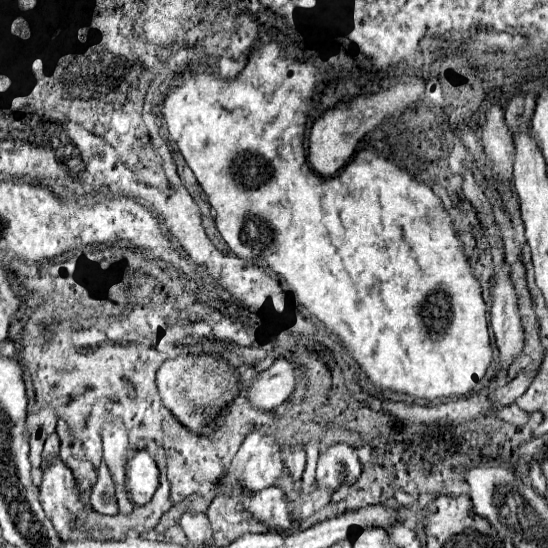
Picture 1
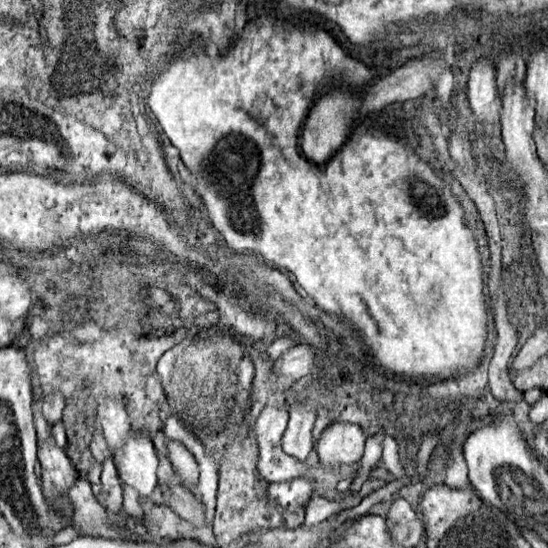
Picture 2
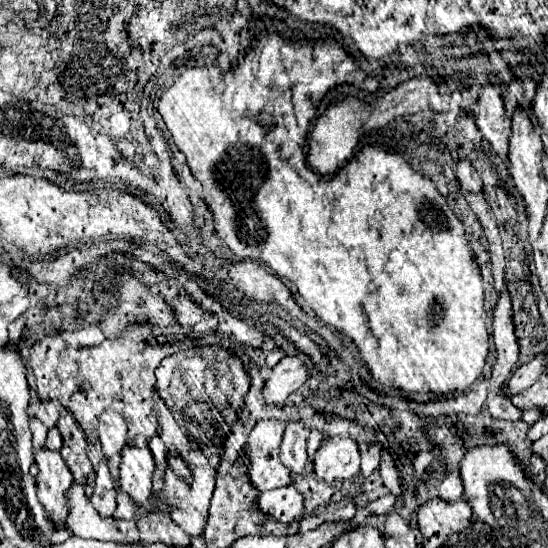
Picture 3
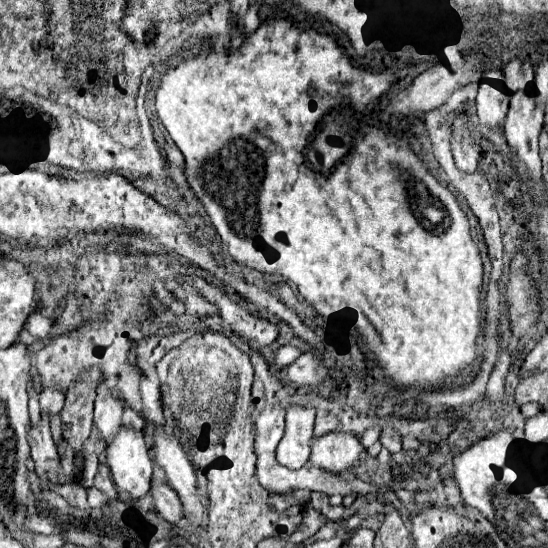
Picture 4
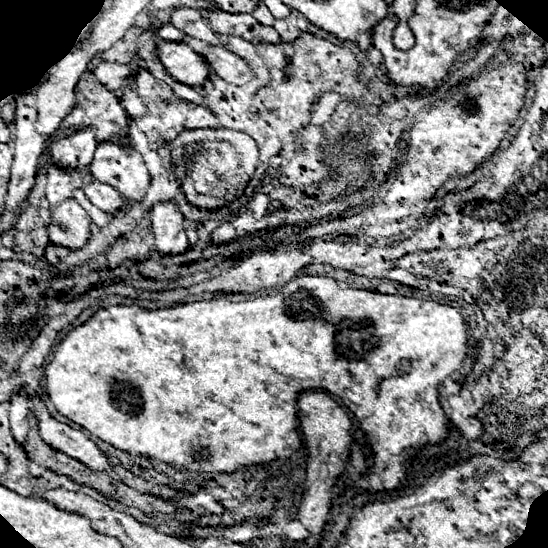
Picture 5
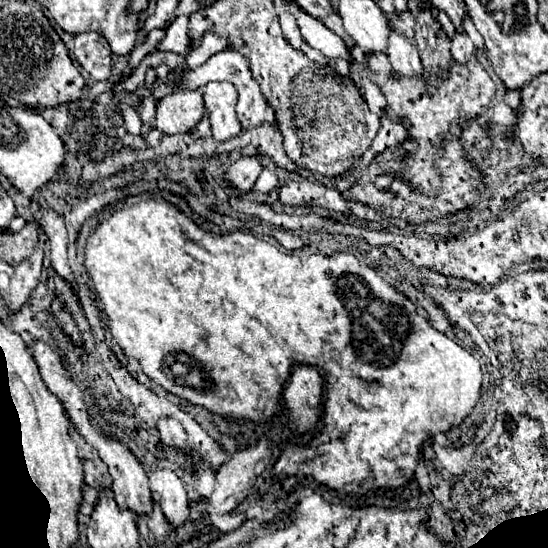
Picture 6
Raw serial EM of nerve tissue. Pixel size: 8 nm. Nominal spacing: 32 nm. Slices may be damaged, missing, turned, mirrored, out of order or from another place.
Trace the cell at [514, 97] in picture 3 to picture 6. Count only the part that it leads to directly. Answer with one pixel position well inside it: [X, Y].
[153, 527]

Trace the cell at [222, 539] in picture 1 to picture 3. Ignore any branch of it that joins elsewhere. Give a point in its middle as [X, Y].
[232, 515]

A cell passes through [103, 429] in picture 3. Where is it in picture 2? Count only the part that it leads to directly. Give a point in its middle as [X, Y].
[114, 421]

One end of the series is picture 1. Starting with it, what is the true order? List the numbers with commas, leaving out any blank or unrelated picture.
1, 5, 3, 2, 6, 4

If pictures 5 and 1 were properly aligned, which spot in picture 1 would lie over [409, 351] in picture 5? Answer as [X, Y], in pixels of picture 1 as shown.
[223, 120]

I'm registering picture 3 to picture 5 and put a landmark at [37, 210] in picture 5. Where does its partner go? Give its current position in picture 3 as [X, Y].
[346, 498]

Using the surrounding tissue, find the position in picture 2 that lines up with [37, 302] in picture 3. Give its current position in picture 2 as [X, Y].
[36, 301]

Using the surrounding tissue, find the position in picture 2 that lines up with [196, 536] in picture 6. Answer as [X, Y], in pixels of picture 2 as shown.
[473, 37]

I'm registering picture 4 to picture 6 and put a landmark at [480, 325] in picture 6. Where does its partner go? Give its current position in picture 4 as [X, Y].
[140, 141]

